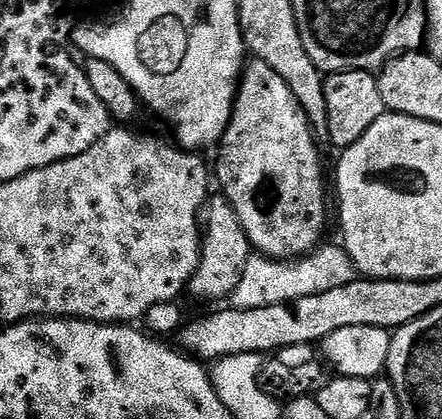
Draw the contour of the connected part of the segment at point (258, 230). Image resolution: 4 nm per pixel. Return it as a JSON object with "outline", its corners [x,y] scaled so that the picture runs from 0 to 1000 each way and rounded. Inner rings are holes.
{"outline":[[[581,143],[559,146],[538,198],[538,227],[529,232],[529,265],[520,279],[520,294],[491,351],[489,434],[491,442],[493,434],[502,442],[495,444],[500,461],[509,463],[511,475],[525,487],[525,496],[534,496],[534,516],[543,516],[543,535],[552,535],[552,554],[561,554],[561,573],[581,604],[631,621],[681,616],[686,606],[699,606],[731,575],[729,556],[738,549],[738,434],[729,427],[729,377],[719,370],[719,356],[724,348],[704,313],[697,277],[688,267],[688,258],[679,258],[670,229],[661,229],[652,200],[643,200],[643,191],[633,191],[633,181],[624,181],[624,172],[615,172],[615,162],[606,162],[606,153]]]}

